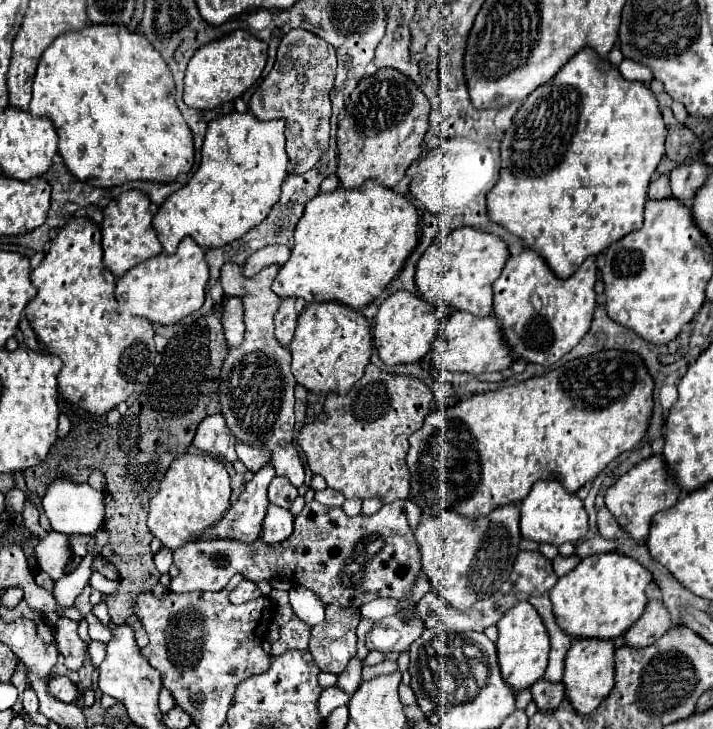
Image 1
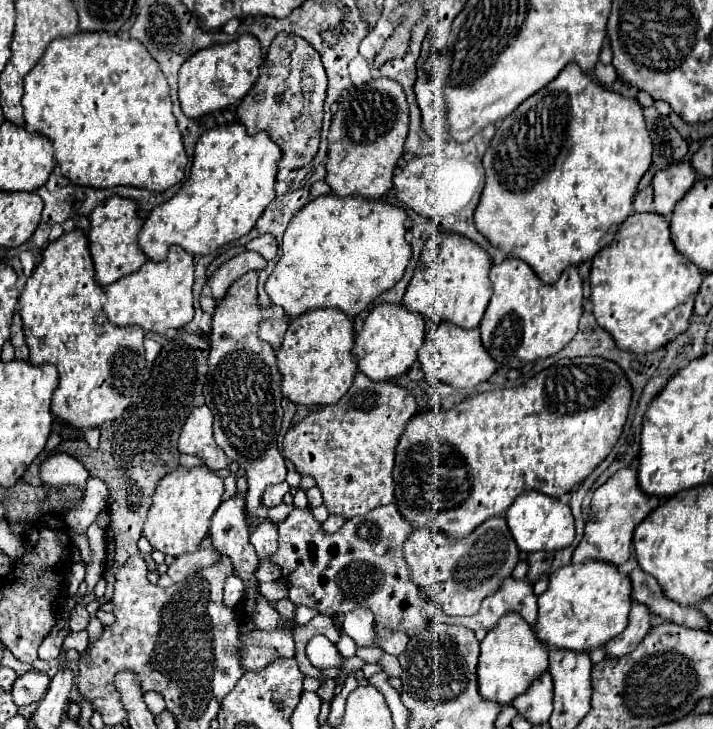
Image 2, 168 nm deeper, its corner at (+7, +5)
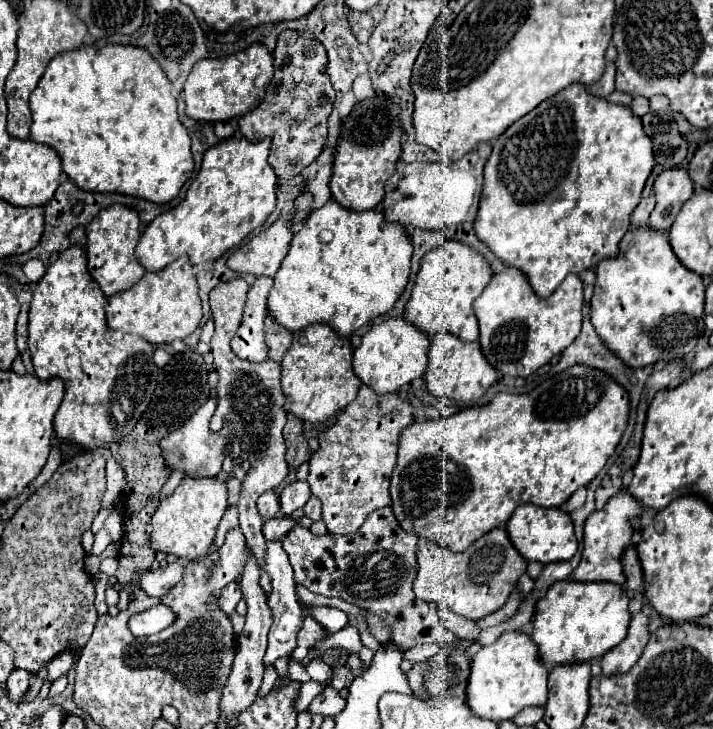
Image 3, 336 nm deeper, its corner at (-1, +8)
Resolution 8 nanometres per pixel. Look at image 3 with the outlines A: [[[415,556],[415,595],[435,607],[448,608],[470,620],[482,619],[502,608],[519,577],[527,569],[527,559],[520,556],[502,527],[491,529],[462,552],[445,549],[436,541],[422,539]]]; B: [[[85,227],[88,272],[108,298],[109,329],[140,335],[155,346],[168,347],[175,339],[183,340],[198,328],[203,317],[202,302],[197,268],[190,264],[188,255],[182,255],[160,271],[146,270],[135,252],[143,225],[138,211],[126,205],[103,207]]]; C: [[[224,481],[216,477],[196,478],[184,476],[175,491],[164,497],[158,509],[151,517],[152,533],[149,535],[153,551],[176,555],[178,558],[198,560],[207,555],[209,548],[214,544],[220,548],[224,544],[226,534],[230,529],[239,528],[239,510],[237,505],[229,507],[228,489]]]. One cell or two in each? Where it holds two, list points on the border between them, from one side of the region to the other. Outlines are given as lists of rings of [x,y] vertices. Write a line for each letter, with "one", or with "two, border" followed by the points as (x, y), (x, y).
A: one
B: two, border (146, 270), (136, 282), (108, 298)
C: two, border (228, 506), (216, 527), (213, 543)

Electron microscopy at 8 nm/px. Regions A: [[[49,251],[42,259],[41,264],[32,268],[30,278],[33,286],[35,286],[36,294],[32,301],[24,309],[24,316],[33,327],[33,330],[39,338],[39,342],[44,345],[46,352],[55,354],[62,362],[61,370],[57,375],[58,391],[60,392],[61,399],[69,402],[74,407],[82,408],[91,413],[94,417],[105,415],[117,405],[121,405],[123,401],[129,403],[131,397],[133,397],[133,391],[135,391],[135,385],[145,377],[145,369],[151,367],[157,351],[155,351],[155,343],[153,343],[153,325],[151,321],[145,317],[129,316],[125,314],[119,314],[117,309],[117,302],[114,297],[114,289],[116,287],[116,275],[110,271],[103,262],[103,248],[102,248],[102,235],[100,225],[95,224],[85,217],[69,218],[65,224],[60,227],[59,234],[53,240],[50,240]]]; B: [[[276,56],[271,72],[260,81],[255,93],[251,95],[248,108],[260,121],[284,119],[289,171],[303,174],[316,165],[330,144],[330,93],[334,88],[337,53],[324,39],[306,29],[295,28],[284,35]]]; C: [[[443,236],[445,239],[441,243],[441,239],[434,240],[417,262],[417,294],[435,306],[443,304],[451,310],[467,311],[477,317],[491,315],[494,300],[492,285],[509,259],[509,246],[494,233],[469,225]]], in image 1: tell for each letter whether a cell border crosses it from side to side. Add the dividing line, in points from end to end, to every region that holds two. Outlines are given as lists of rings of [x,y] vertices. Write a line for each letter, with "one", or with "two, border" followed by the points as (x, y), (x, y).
A: one
B: one
C: one

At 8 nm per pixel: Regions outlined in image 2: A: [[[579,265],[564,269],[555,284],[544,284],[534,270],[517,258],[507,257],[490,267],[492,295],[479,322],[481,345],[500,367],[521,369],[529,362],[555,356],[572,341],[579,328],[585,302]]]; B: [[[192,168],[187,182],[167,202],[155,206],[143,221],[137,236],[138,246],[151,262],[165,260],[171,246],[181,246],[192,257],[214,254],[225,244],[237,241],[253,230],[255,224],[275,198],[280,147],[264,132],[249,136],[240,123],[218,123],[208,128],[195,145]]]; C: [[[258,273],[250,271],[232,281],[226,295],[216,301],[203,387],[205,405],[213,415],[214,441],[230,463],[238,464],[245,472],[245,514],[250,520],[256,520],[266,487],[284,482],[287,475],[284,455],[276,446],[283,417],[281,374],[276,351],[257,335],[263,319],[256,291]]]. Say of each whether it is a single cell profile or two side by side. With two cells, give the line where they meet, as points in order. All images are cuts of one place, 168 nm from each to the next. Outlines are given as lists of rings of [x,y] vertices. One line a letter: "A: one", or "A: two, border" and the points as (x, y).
A: one
B: one
C: one

